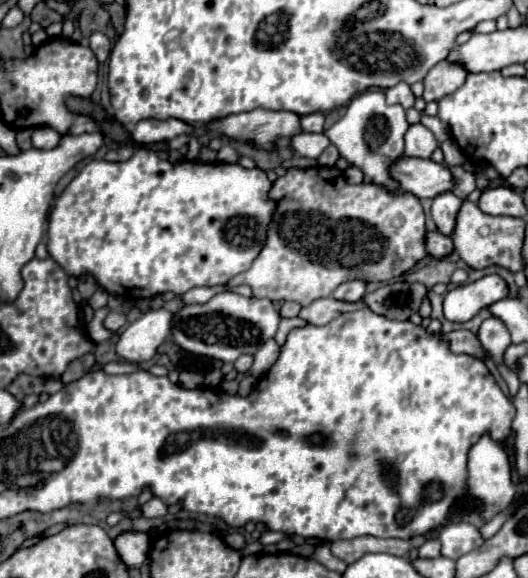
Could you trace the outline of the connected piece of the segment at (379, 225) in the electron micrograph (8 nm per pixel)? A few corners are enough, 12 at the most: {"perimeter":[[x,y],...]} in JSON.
{"perimeter":[[342,170],[274,180],[264,250],[226,288],[310,306],[426,258],[412,194]]}

